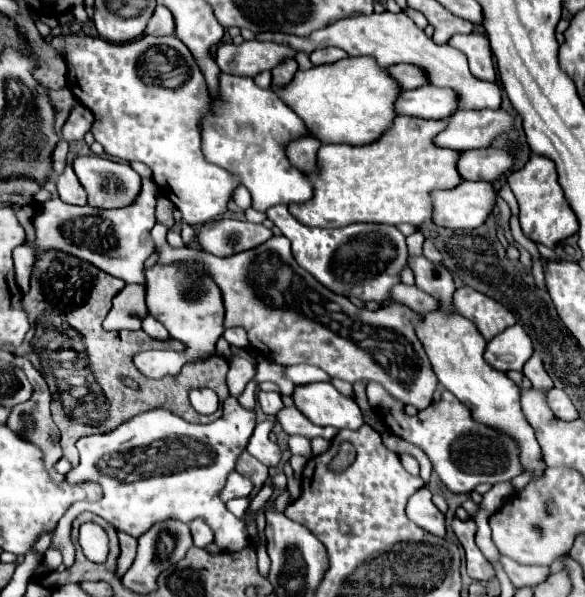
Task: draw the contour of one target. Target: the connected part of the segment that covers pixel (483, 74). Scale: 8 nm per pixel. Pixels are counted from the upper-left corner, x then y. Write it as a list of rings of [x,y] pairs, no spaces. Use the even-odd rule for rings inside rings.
[[[474,32],[472,34],[454,34],[454,38],[450,38],[450,46],[458,48],[460,52],[466,54],[470,72],[476,78],[494,82],[496,70],[492,64],[492,52],[490,52],[490,44],[488,44],[486,36],[474,34]]]

